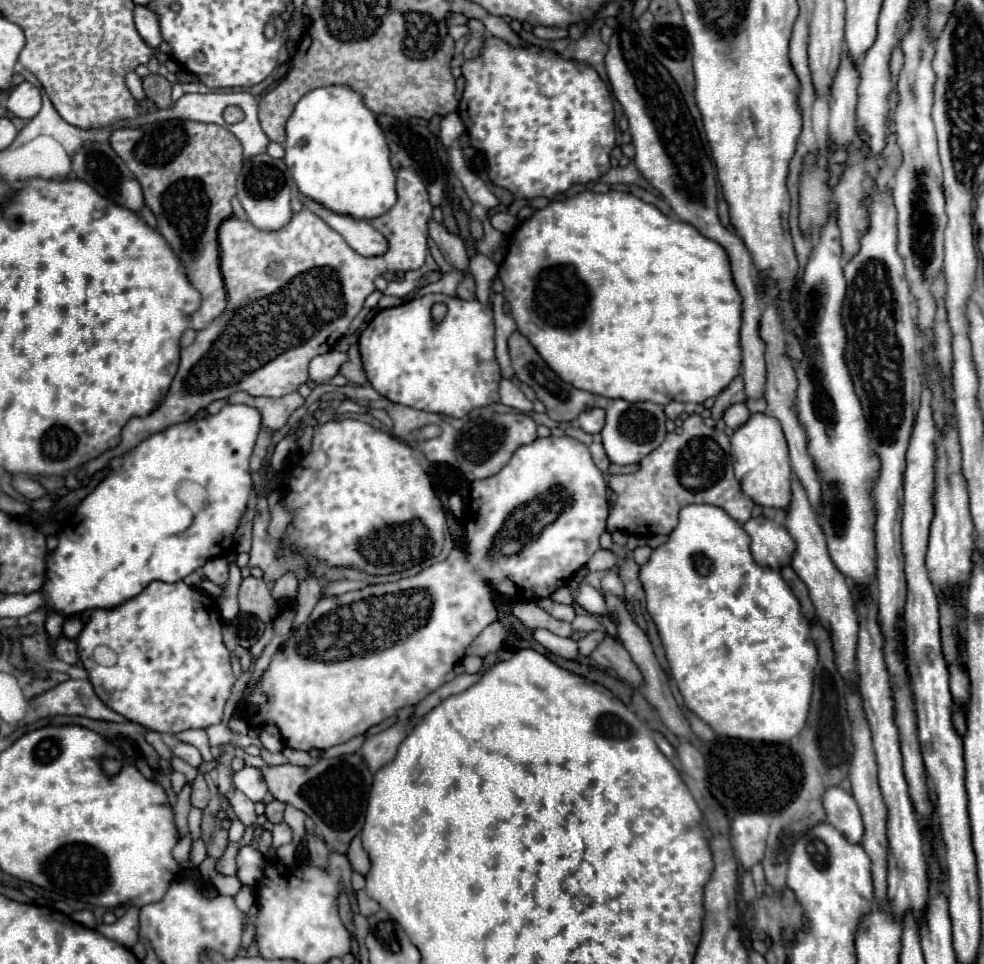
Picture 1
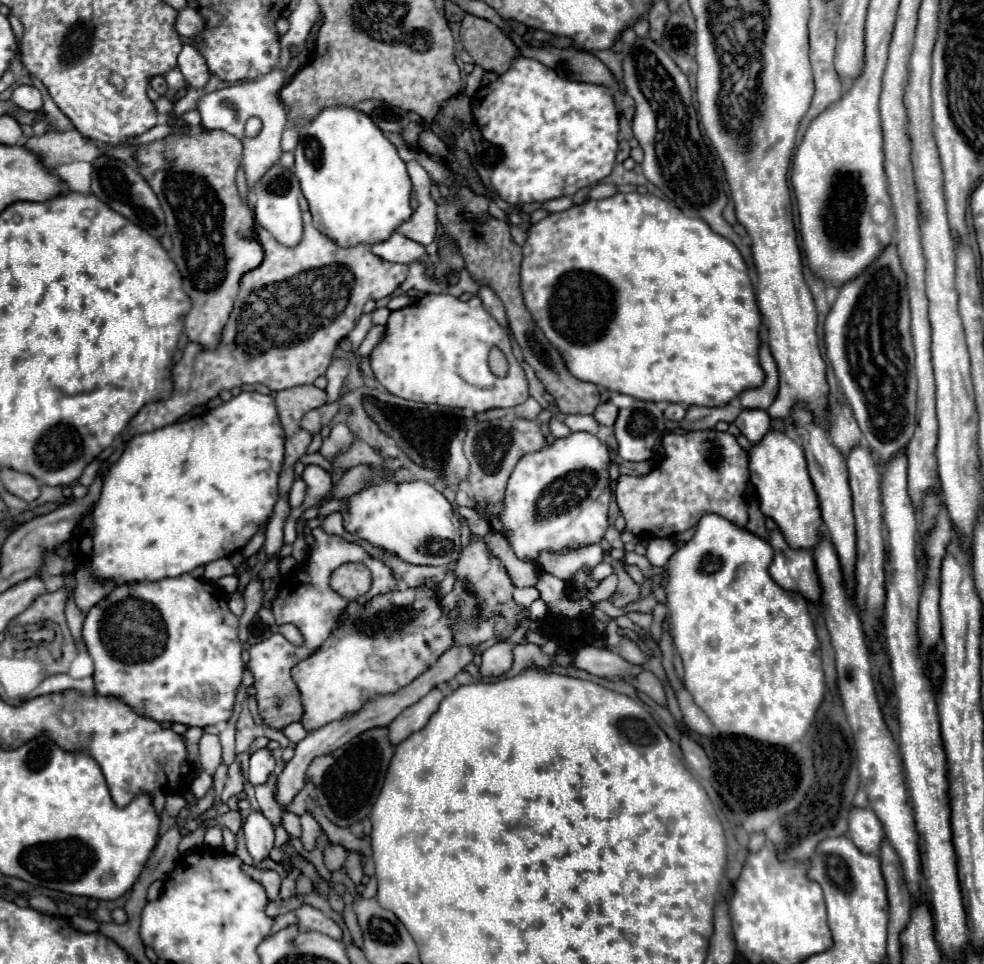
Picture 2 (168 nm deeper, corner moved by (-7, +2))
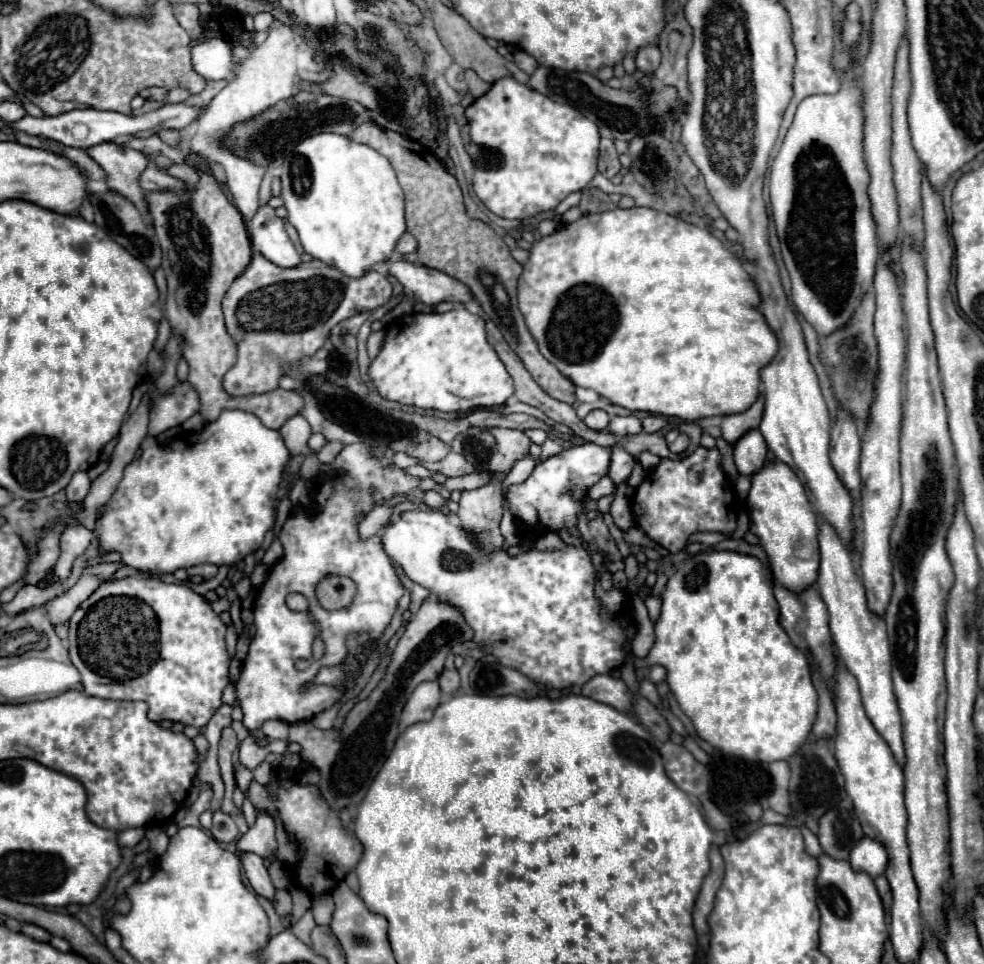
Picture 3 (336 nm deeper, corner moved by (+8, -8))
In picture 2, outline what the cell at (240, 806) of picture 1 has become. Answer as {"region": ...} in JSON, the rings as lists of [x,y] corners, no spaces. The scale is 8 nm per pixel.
{"region":[[[254,810],[244,820],[244,838],[248,852],[256,862],[268,860],[270,850],[274,848],[274,826],[266,820],[266,816],[260,810]]]}

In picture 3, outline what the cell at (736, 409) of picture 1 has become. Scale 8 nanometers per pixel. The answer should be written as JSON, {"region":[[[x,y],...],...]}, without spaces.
{"region":[[[759,430],[745,432],[733,444],[733,452],[735,452],[737,470],[747,476],[751,476],[755,470],[759,470],[763,466],[763,462],[767,460],[767,444]]]}

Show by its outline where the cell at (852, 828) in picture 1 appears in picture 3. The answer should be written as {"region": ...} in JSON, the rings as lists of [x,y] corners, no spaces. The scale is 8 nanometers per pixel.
{"region":[[[861,838],[851,846],[849,862],[851,862],[853,870],[865,870],[871,878],[875,878],[877,874],[885,872],[887,854],[885,854],[885,848],[881,846],[881,842],[873,840],[873,838]]]}

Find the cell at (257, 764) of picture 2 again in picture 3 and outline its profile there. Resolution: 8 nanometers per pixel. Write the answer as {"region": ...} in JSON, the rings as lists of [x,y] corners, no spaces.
{"region":[[[247,738],[241,742],[241,748],[239,748],[239,762],[249,768],[249,770],[255,770],[267,756],[267,748],[259,748],[255,744],[253,738]]]}

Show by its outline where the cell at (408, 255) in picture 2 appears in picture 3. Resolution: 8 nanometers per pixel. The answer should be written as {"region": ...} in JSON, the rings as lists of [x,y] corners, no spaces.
{"region":[[[399,258],[399,260],[387,260],[385,266],[387,272],[395,276],[405,290],[409,290],[417,300],[425,304],[439,304],[443,300],[467,302],[471,298],[469,290],[465,290],[461,282],[423,264],[411,264]]]}

